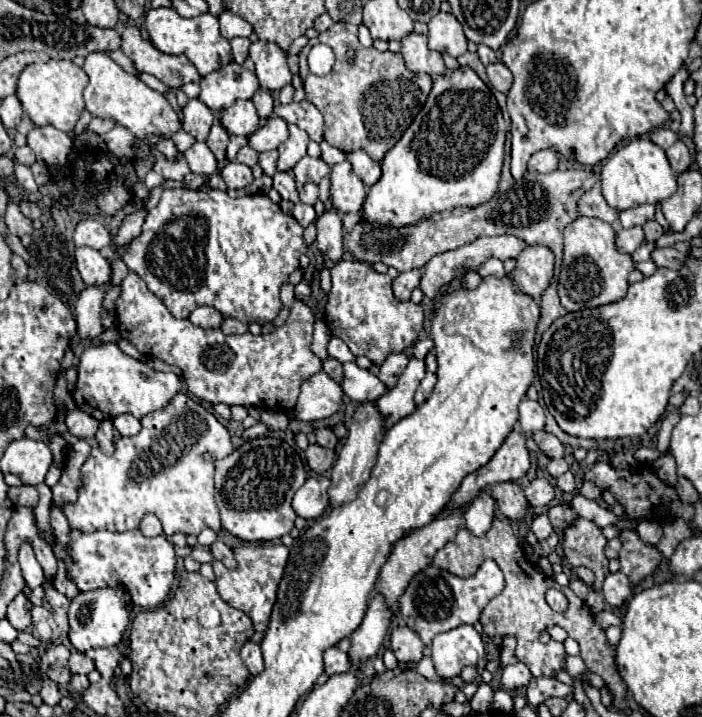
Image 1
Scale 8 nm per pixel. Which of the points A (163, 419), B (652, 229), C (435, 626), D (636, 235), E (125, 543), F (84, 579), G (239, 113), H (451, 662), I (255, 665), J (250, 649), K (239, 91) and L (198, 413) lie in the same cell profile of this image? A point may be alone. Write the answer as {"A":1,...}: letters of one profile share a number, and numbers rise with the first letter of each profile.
{"A":1,"B":2,"C":3,"D":4,"E":5,"F":5,"G":6,"H":7,"I":8,"J":8,"K":9,"L":1}

